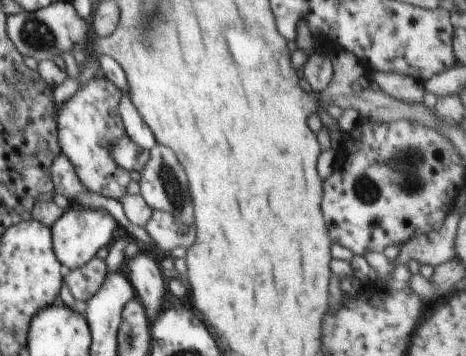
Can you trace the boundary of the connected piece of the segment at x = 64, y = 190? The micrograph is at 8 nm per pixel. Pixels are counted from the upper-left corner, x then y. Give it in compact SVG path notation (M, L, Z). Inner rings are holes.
M62 151L53 158L50 165L50 176L54 183L55 193L64 195L69 201L74 200L72 197L75 197L77 193L87 191L79 181L74 165Z

